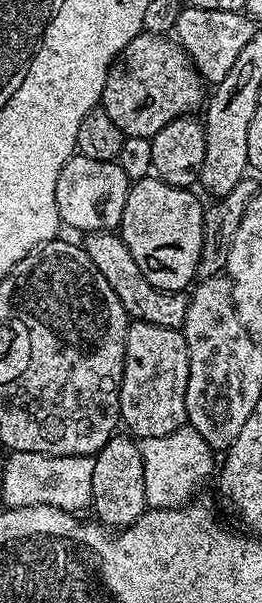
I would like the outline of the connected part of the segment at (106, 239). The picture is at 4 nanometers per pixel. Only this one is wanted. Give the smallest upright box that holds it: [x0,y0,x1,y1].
[81,231,189,328]

